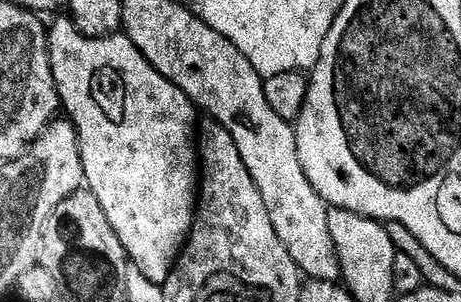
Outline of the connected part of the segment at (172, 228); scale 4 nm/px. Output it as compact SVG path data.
M63 16L55 23L50 23L47 47L59 101L65 114L67 110L66 117L74 124L79 137L83 180L86 189L91 190L93 196L97 196L97 204L101 204L101 208L105 208L105 216L109 216L109 224L113 224L113 232L117 232L128 259L137 268L141 268L141 272L150 282L162 284L167 281L179 255L183 253L183 247L187 244L187 236L191 232L191 225L195 223L197 213L197 142L193 137L193 131L197 126L195 105L187 99L185 92L181 92L181 88L177 88L165 76L161 76L161 72L157 72L157 68L153 68L153 64L149 64L149 60L145 60L145 56L141 56L139 49L122 33L113 34L110 38L86 38L77 29L73 19Z

